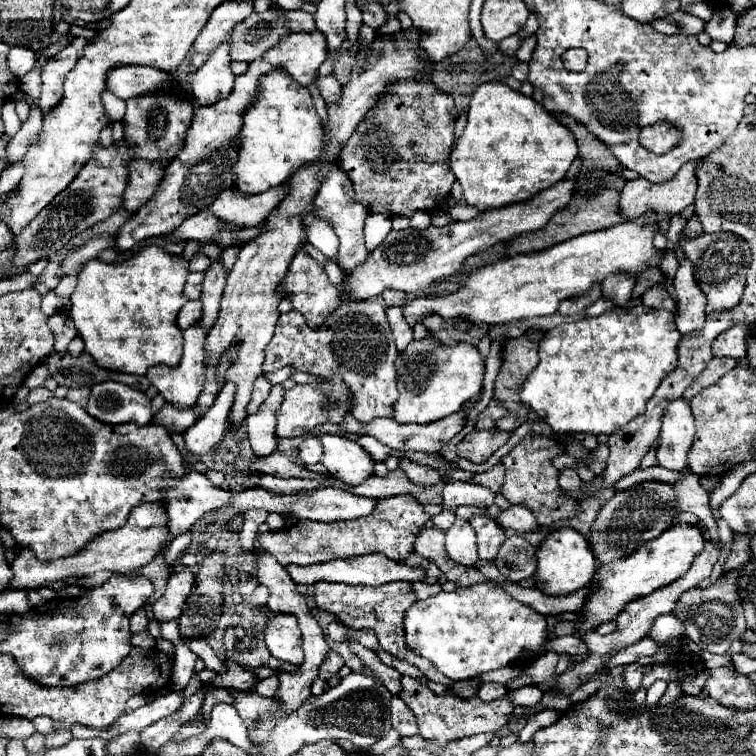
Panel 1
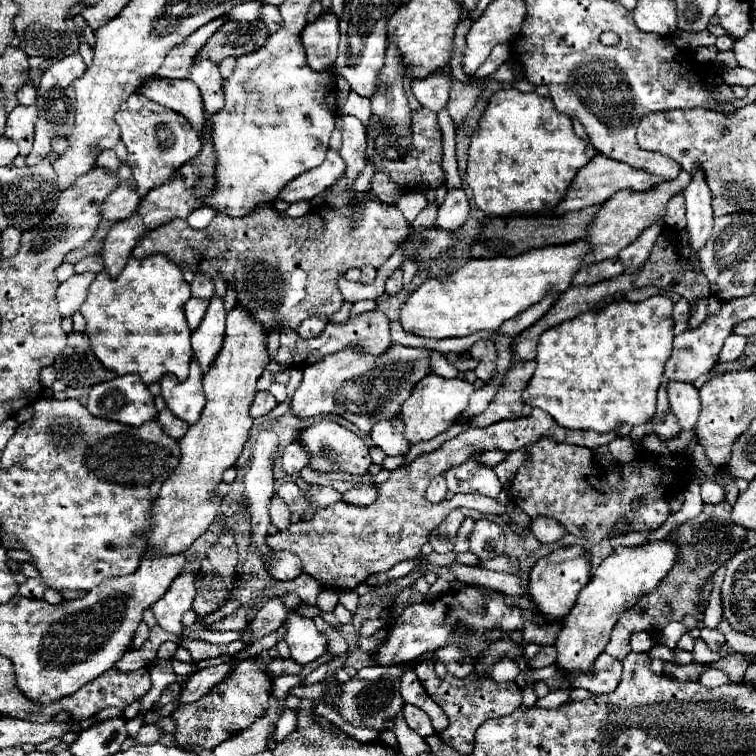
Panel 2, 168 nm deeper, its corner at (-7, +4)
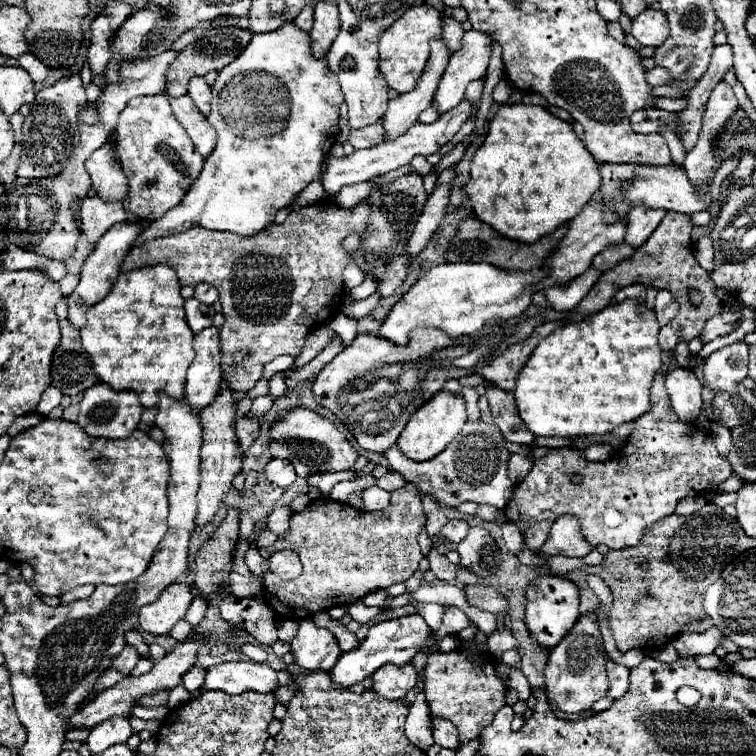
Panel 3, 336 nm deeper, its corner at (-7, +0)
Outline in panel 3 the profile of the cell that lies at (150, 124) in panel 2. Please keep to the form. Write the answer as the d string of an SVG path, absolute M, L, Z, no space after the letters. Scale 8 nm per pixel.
M142 96L128 102L118 116L116 154L128 178L128 210L138 218L158 220L174 208L190 184L198 178L204 158L196 154L192 140L176 120L168 96Z

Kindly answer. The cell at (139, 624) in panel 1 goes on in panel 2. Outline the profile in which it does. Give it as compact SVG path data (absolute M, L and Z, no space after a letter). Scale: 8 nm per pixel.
M142 622L142 624L138 626L134 638L132 638L132 646L130 646L130 650L138 650L138 648L142 648L142 644L148 640L148 636L150 636L150 628Z

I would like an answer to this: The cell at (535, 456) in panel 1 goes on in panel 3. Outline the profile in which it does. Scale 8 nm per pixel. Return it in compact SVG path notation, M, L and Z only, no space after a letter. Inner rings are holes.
M662 372L654 376L650 394L652 408L634 422L632 430L636 450L634 446L626 446L618 458L590 462L574 448L550 448L544 458L534 462L530 474L514 486L512 500L504 512L520 528L526 546L538 552L554 520L564 514L578 518L580 530L592 546L636 546L648 526L674 512L678 500L704 494L712 482L718 484L730 478L732 468L718 454L710 434L702 432L696 424L684 424L676 418ZM572 476L580 476L582 482L574 484Z

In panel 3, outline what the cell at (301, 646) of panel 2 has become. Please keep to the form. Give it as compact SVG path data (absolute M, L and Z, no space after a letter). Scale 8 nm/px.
M310 618L298 624L298 634L290 648L294 662L304 670L332 670L342 654L332 632L314 626Z

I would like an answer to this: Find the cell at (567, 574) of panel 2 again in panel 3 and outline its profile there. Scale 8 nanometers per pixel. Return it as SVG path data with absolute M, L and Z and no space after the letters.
M544 574L544 576L534 578L528 584L526 598L528 598L528 602L526 602L526 620L524 622L526 622L532 638L544 648L554 648L556 642L560 642L560 638L564 634L568 634L568 630L574 626L576 618L580 616L578 586L572 580L562 578L558 574Z

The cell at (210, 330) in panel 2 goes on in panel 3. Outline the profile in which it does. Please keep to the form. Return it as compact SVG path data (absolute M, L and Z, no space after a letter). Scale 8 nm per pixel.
M208 326L194 336L196 358L188 368L186 400L194 410L202 410L216 396L222 378L220 328Z

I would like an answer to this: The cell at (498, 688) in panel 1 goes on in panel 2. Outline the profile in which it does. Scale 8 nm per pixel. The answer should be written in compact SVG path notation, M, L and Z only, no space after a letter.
M500 656L494 662L494 668L492 668L490 678L494 678L496 682L512 682L518 676L518 672L520 672L520 668L518 668L518 664L512 658Z

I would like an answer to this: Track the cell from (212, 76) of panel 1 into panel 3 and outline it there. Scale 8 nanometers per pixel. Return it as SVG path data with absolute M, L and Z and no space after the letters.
M194 76L194 78L190 80L190 84L188 84L188 94L192 96L192 100L194 100L194 104L198 106L198 110L200 110L204 116L208 116L208 112L210 112L210 100L212 100L212 90L210 90L210 86L206 84L206 80L204 80L202 76Z

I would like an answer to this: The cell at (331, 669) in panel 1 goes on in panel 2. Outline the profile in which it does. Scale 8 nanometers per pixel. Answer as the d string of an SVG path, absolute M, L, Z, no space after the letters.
M314 616L312 620L316 622L318 630L324 632L324 636L328 640L328 652L332 652L336 656L342 656L348 652L348 642L338 634L338 630L334 630L330 624L326 624L326 620L322 616Z

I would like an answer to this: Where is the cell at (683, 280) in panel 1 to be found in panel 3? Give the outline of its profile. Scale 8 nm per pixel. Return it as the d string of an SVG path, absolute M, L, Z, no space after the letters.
M720 82L720 84L712 90L710 100L708 100L708 104L706 104L706 112L704 112L704 120L702 120L702 130L700 130L700 134L698 134L698 142L696 142L696 146L686 154L686 162L684 162L684 170L686 170L686 174L688 174L688 180L692 182L692 186L696 188L696 192L698 192L700 196L706 194L706 190L710 188L710 184L712 184L712 180L714 180L714 176L716 176L716 172L718 172L718 168L720 168L720 164L722 164L722 158L720 158L722 146L720 146L720 142L722 142L724 132L726 132L724 128L732 122L732 118L736 116L736 112L738 112L738 100L736 100L732 88L730 88L728 84L724 84L724 82Z

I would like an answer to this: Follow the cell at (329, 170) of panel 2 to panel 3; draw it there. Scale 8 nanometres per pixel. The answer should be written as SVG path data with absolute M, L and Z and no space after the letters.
M464 100L460 102L456 108L444 112L436 122L432 124L422 124L422 122L414 122L400 138L396 140L388 140L388 142L382 142L378 148L368 148L368 150L356 150L354 154L350 156L342 156L342 158L336 158L336 156L328 156L326 158L326 172L322 176L322 186L326 190L326 194L336 194L340 192L344 186L350 186L350 184L358 184L358 182L366 182L366 180L372 180L380 174L386 174L390 170L396 170L400 166L406 166L410 164L410 160L416 156L416 154L422 154L422 156L430 156L434 152L438 152L446 142L450 142L454 138L454 134L460 130L460 126L466 122L466 118L470 116L470 104Z

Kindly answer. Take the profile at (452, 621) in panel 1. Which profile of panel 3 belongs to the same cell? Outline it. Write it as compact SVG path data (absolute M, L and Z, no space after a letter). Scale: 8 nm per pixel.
M410 614L410 616L402 616L402 618L372 624L370 630L368 630L368 636L364 638L364 642L360 642L358 648L342 654L338 664L330 670L330 676L340 688L350 688L352 684L360 684L366 676L376 672L384 664L394 664L398 668L406 666L414 660L414 656L426 644L430 632L432 632L430 626L418 614Z

